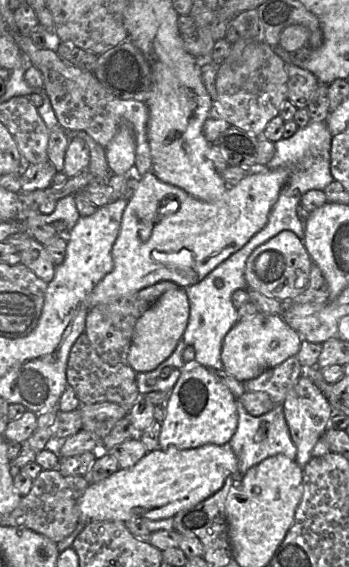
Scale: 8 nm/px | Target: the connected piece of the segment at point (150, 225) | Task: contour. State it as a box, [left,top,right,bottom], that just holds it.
[88,167,288,311]

